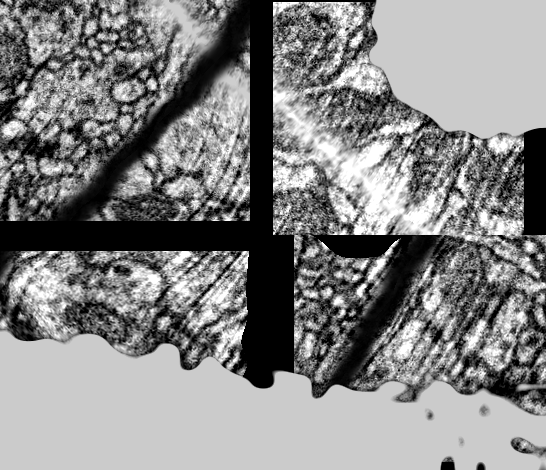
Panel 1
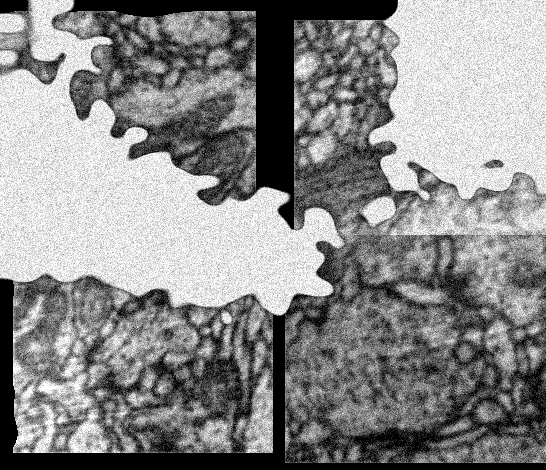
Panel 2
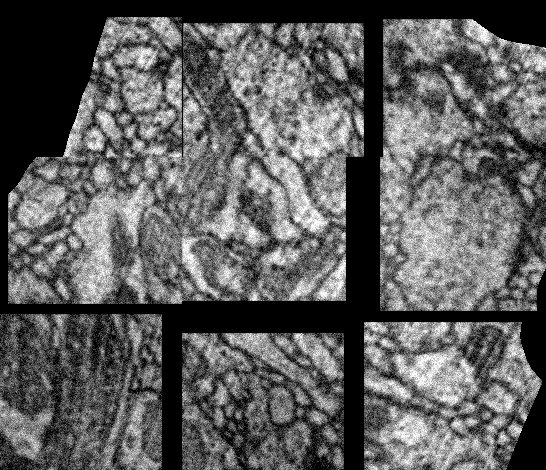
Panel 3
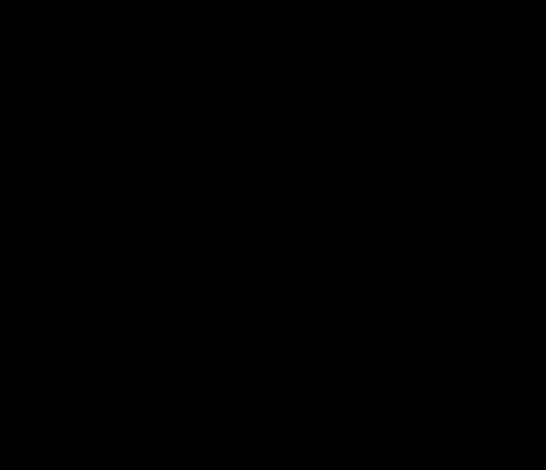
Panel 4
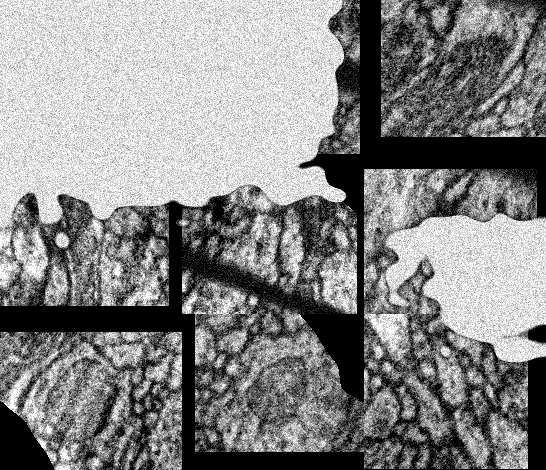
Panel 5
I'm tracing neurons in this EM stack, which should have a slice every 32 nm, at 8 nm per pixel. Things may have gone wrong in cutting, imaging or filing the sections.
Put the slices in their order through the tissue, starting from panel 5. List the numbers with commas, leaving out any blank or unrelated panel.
5, 3, 2, 1

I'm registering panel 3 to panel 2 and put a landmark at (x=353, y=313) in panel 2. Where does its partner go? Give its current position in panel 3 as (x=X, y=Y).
(x=418, y=227)

